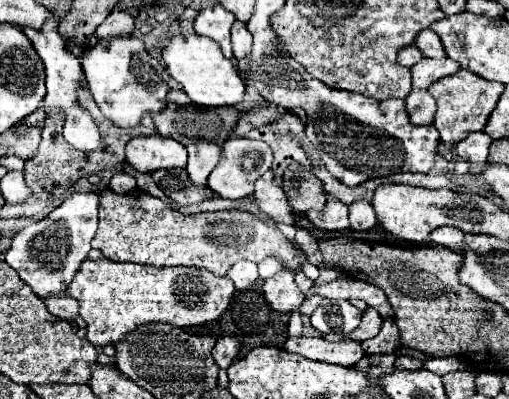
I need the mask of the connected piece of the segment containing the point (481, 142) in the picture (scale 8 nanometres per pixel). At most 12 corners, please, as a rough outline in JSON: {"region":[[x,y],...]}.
{"region":[[471,133],[457,143],[457,155],[485,163],[491,137]]}

